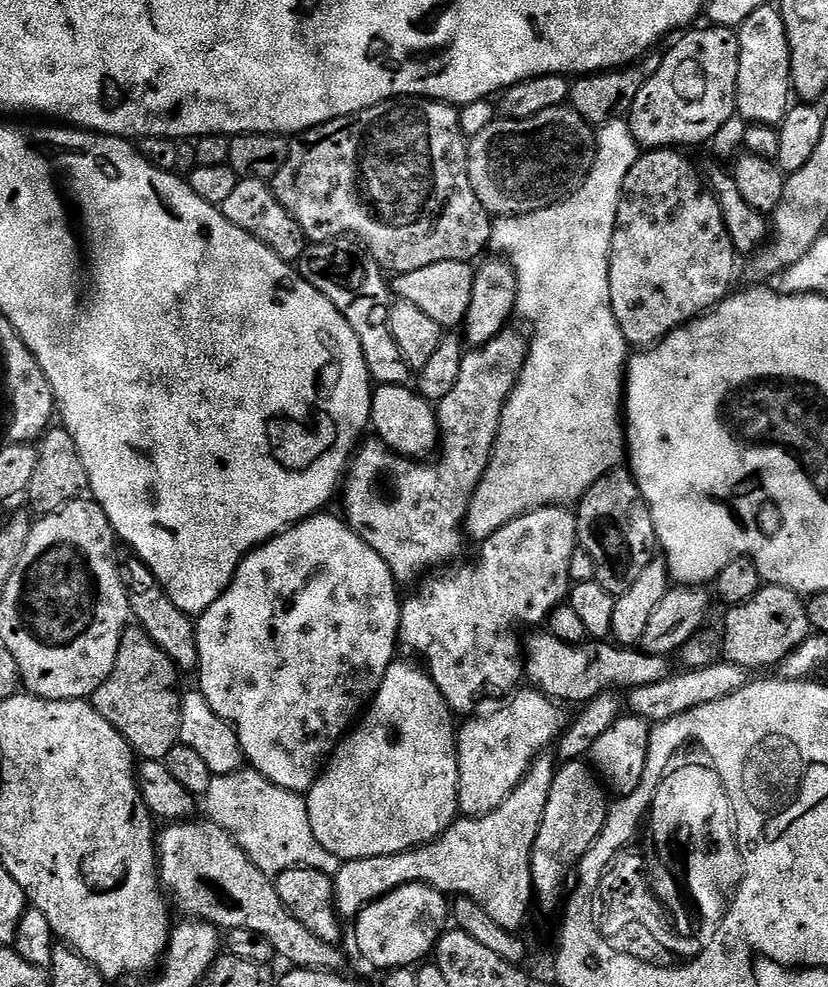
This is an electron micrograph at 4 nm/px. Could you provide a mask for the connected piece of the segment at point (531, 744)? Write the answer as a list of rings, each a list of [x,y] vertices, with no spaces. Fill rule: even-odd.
[[[517,691],[507,701],[509,704],[498,709],[493,716],[480,716],[459,725],[456,733],[458,809],[465,817],[485,816],[498,810],[528,773],[532,761],[551,749],[566,727],[566,719],[560,713],[561,705],[557,701],[543,692],[524,691]]]

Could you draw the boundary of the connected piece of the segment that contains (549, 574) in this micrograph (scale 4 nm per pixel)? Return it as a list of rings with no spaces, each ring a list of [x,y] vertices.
[[[564,506],[538,508],[490,534],[490,538],[479,545],[480,553],[473,564],[456,562],[437,571],[428,578],[433,580],[425,579],[415,589],[417,592],[401,603],[399,647],[403,651],[405,648],[408,652],[417,652],[424,659],[423,667],[453,713],[470,711],[480,696],[507,697],[521,687],[524,676],[522,640],[515,632],[519,628],[532,630],[543,625],[548,615],[569,599],[570,554],[574,554],[576,547],[575,511]]]

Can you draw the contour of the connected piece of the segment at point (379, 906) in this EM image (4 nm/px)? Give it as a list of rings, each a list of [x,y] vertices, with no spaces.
[[[407,884],[367,904],[355,916],[356,948],[376,968],[416,966],[435,949],[449,920],[450,904],[445,893],[429,884]]]

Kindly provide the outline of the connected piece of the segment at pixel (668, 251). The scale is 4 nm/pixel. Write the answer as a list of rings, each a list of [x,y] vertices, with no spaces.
[[[657,148],[655,150],[648,150],[641,155],[639,160],[634,162],[634,166],[630,166],[630,174],[626,174],[626,182],[622,182],[622,190],[620,191],[620,201],[618,202],[618,218],[616,219],[616,229],[612,235],[612,241],[610,242],[610,254],[608,255],[608,269],[610,270],[610,306],[614,310],[614,318],[618,322],[618,326],[622,330],[622,334],[626,338],[626,342],[629,346],[636,350],[647,350],[652,347],[653,344],[660,343],[664,337],[669,336],[675,328],[680,327],[681,324],[689,324],[691,320],[696,320],[699,316],[703,316],[705,312],[711,312],[716,305],[720,304],[730,295],[733,291],[734,285],[732,285],[732,279],[736,276],[736,260],[738,260],[738,253],[734,246],[734,242],[731,241],[730,234],[727,233],[727,228],[723,222],[722,210],[719,208],[719,202],[716,201],[715,196],[701,183],[700,174],[697,165],[691,164],[686,157],[683,156],[683,151],[673,150],[670,148]]]

